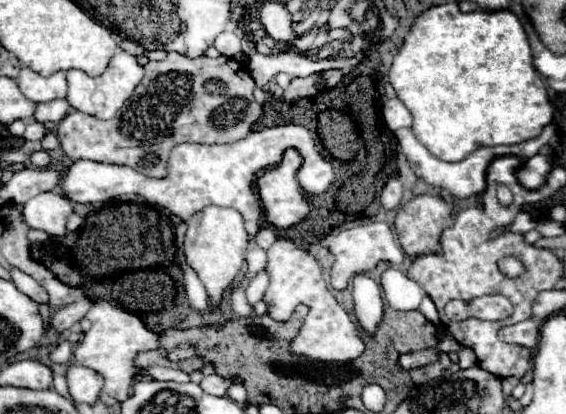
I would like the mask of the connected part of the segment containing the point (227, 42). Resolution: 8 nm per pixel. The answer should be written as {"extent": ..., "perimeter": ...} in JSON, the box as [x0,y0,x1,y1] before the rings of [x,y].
{"extent":[214,33,242,57],"perimeter":[[[220,33],[214,41],[214,47],[222,53],[222,55],[228,55],[228,57],[234,57],[236,53],[242,51],[242,45],[240,45],[240,39],[234,35],[234,33]]]}

